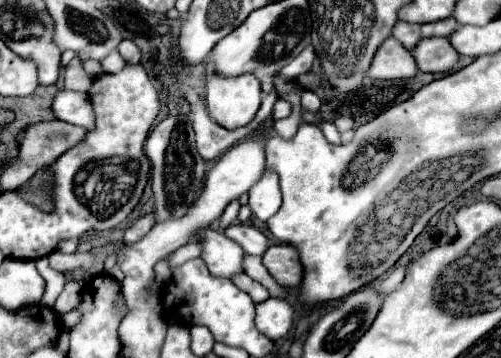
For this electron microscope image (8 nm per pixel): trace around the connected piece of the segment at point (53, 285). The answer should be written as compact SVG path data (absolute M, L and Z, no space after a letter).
M43 260L43 264L39 264L39 274L45 278L47 282L47 288L45 288L45 294L41 298L41 304L43 306L53 306L57 296L63 292L63 286L65 286L65 276L63 274L57 274L53 268L49 268L47 260Z

